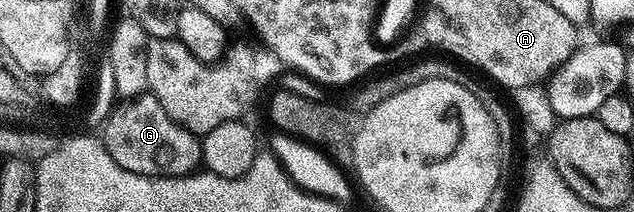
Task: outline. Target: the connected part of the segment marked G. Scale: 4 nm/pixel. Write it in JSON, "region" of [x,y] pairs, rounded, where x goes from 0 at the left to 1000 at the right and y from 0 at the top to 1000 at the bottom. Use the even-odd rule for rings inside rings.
{"region":[[[240,443],[192,467],[164,561],[162,599],[166,608],[156,623],[156,656],[169,726],[175,726],[194,802],[227,830],[295,830],[312,807],[304,755],[319,769],[319,665],[314,656],[304,679],[295,608],[270,561]]]}

